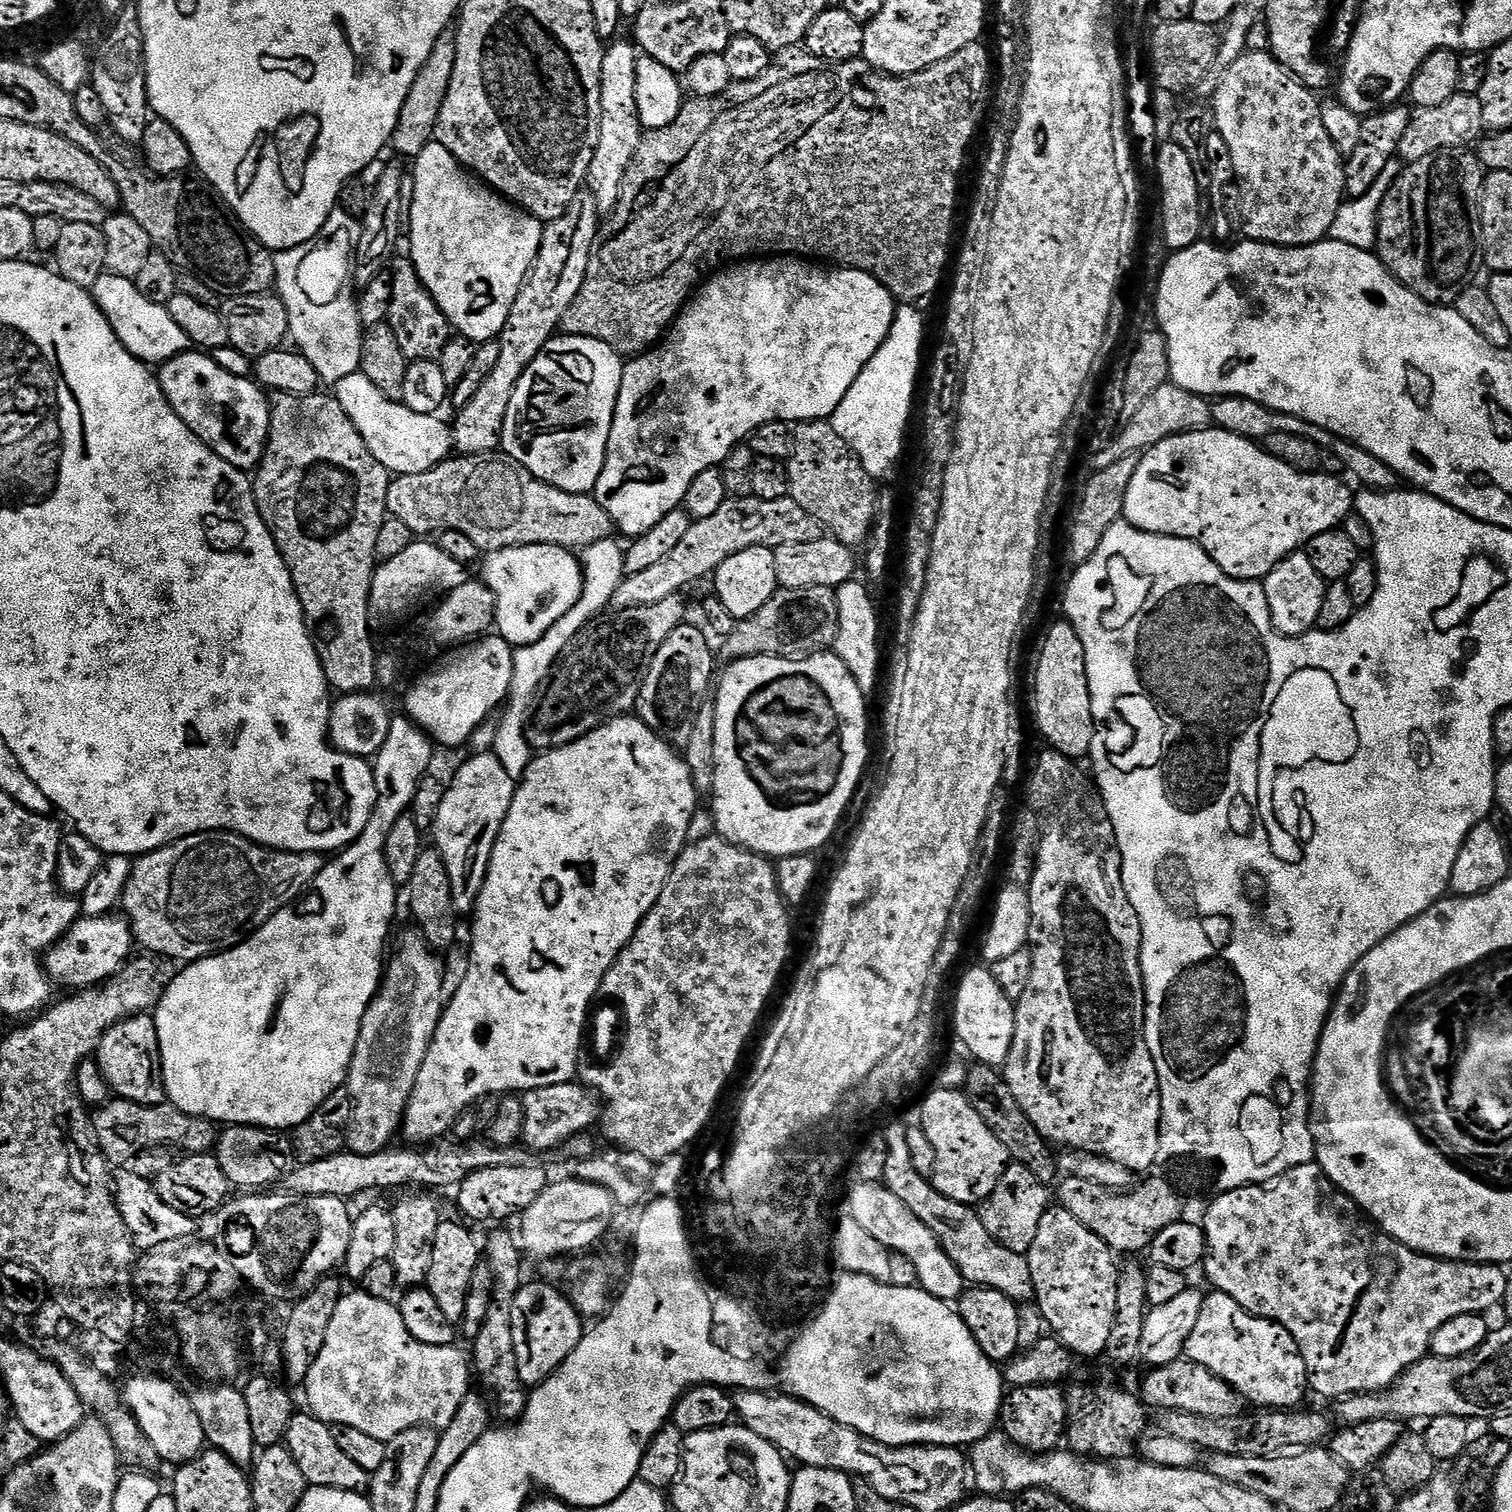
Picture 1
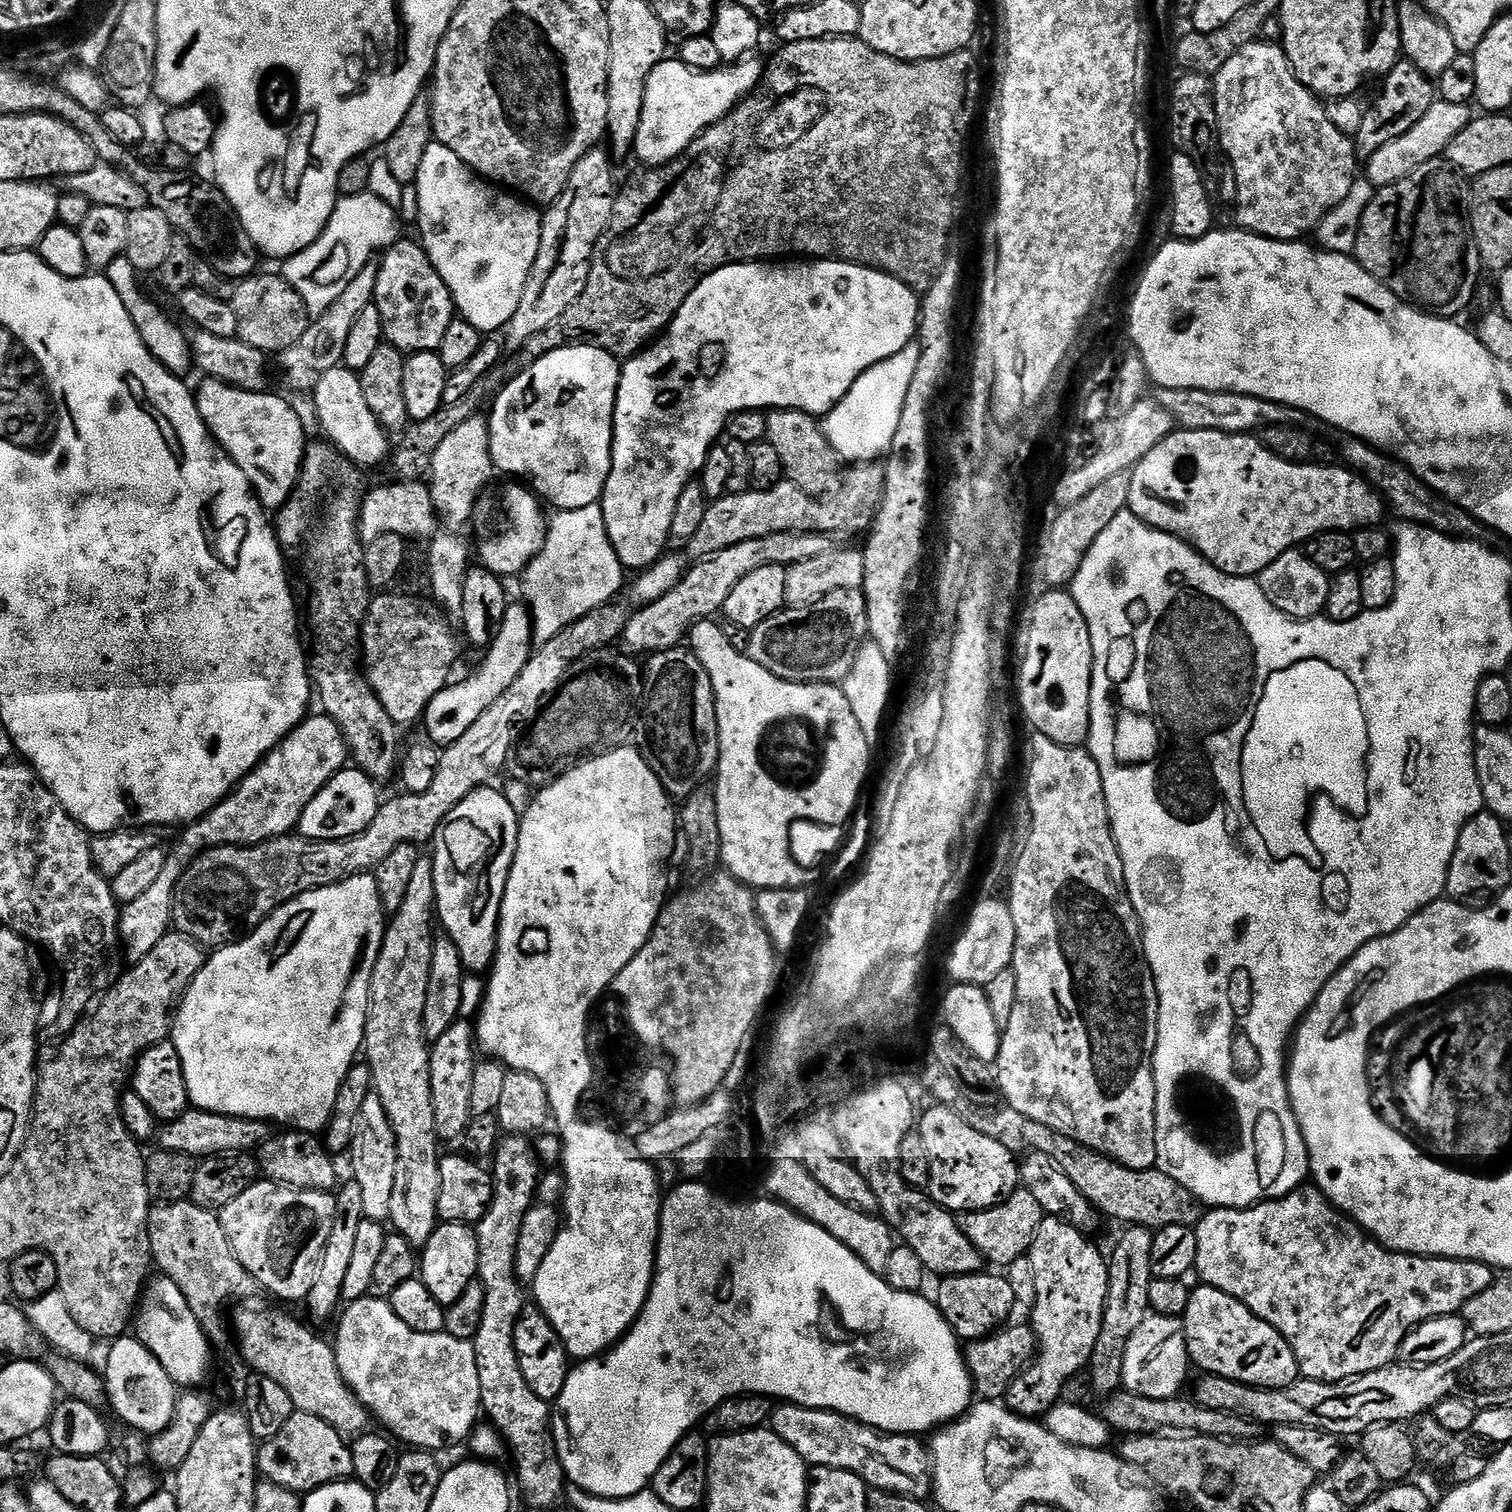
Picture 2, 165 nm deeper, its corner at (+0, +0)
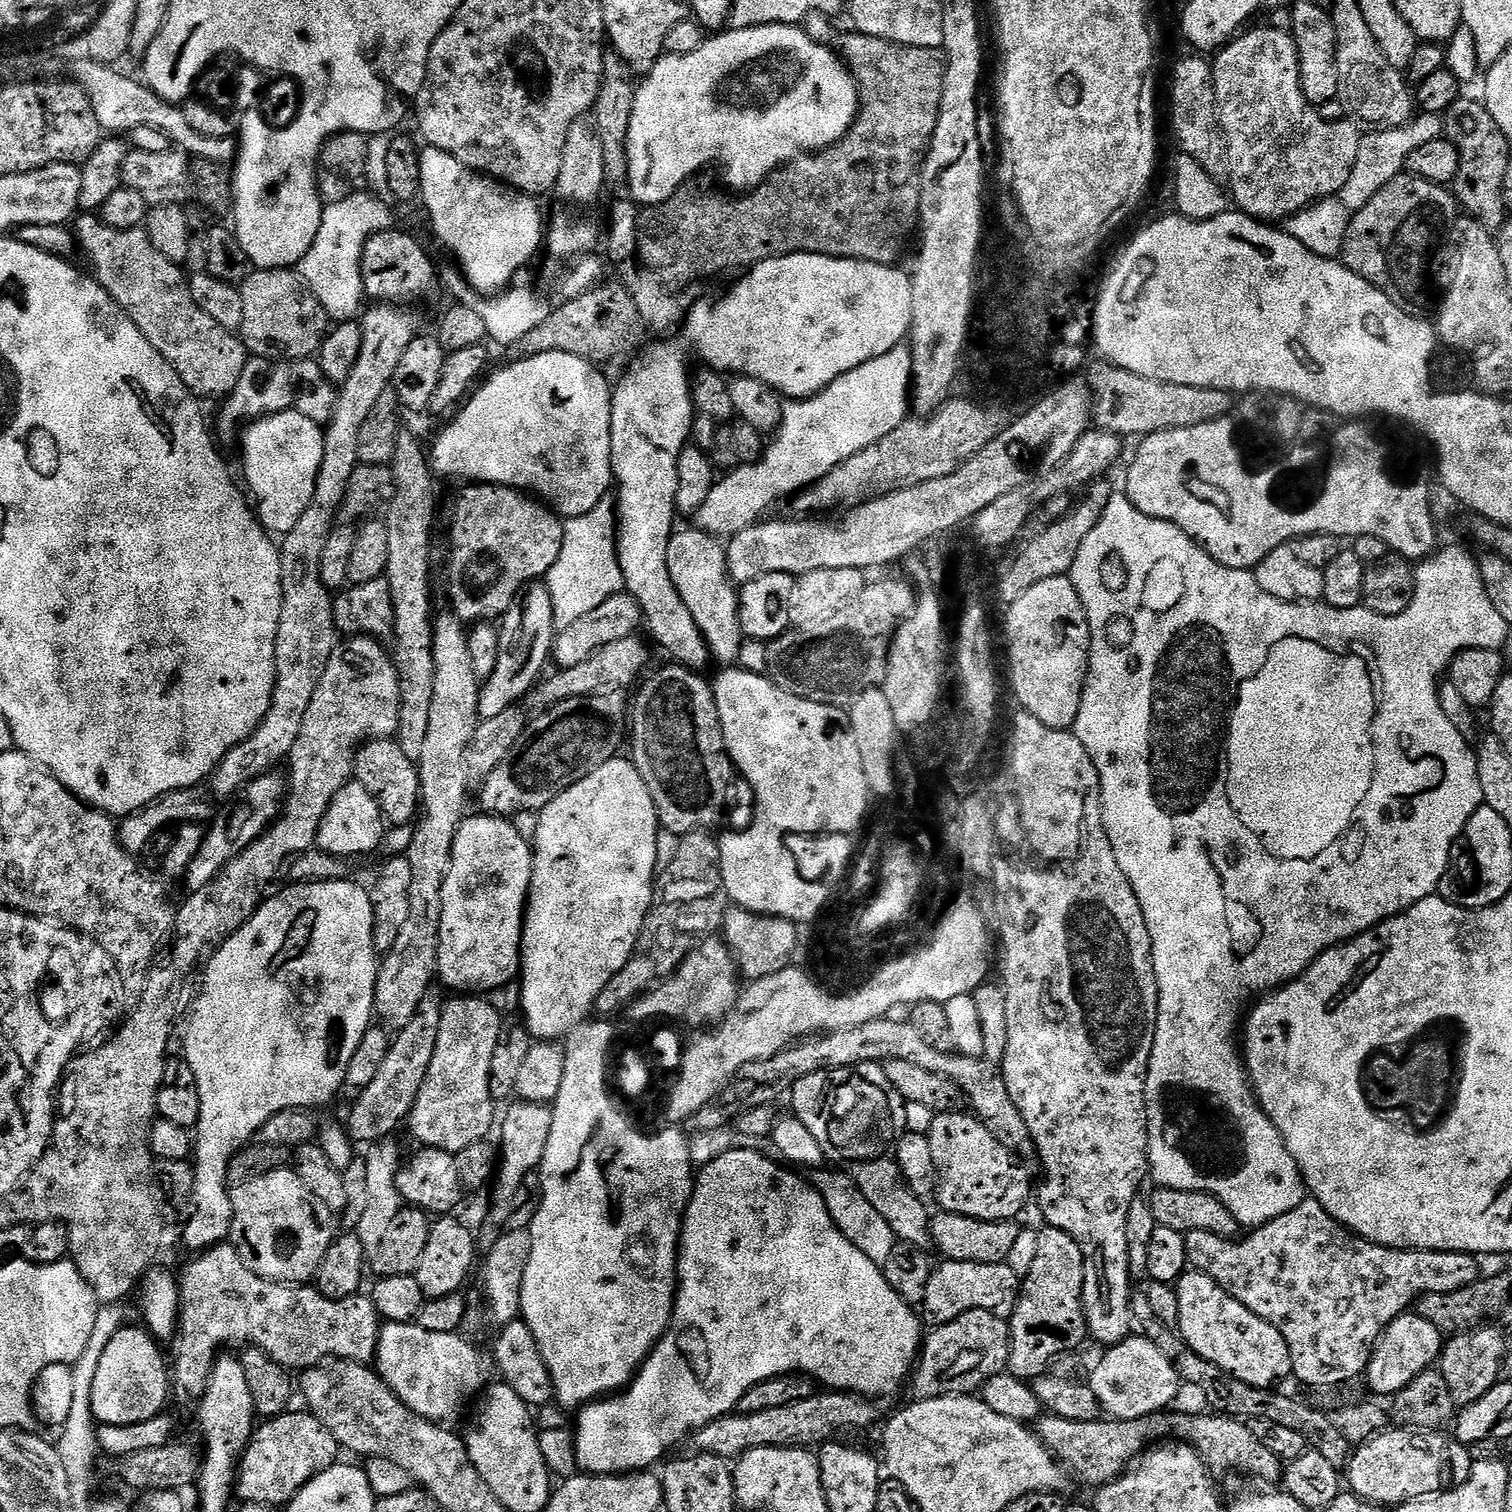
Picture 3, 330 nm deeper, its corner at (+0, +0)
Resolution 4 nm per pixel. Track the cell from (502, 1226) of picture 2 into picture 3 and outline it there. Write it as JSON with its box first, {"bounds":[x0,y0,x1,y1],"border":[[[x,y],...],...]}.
{"bounds":[488,1102,554,1229],"border":[[[512,1102],[502,1112],[502,1119],[498,1124],[500,1140],[498,1139],[498,1171],[494,1177],[492,1192],[492,1213],[488,1216],[488,1224],[492,1228],[503,1229],[512,1211],[516,1208],[516,1199],[528,1180],[528,1175],[539,1169],[542,1158],[548,1155],[546,1142],[554,1135],[554,1112],[547,1104],[525,1104]]]}

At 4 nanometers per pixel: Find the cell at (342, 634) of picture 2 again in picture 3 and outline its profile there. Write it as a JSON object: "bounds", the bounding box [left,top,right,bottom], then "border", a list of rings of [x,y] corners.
{"bounds":[354,739,422,826],"border":[[[395,739],[369,740],[361,744],[356,749],[354,780],[367,790],[370,798],[374,798],[380,807],[381,816],[389,825],[408,826],[417,819],[422,808],[420,769],[417,761],[406,758],[406,750],[402,750]]]}

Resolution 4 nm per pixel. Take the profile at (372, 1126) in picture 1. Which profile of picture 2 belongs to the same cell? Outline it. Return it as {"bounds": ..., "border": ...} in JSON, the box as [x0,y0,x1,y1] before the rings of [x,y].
{"bounds":[351,1094,398,1221],"border":[[[375,1094],[368,1096],[366,1102],[362,1102],[362,1110],[358,1113],[358,1122],[354,1126],[351,1156],[351,1179],[362,1189],[362,1210],[365,1217],[387,1221],[390,1214],[390,1197],[394,1194],[394,1170],[398,1166],[398,1154],[390,1118],[386,1116],[382,1102]]]}

